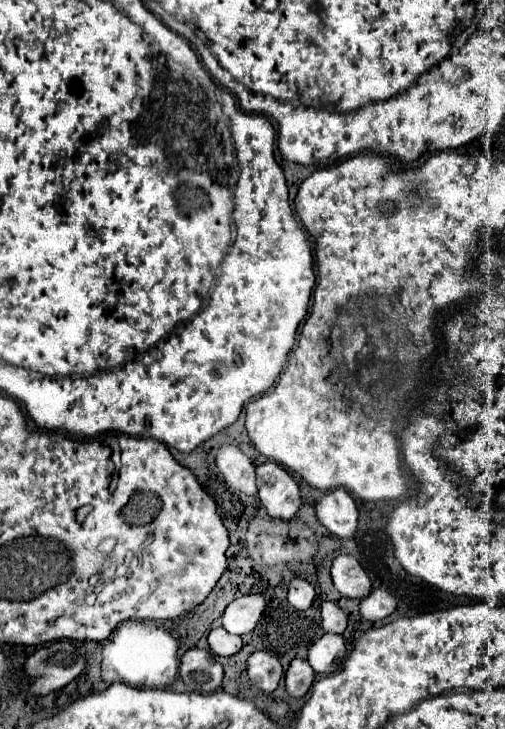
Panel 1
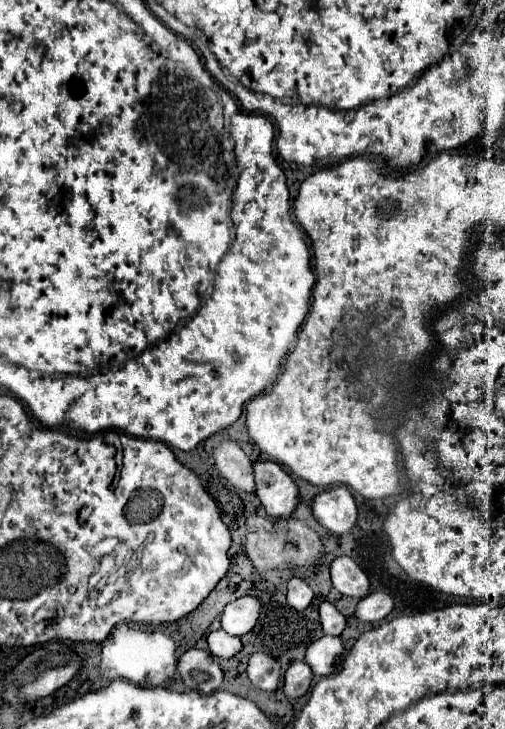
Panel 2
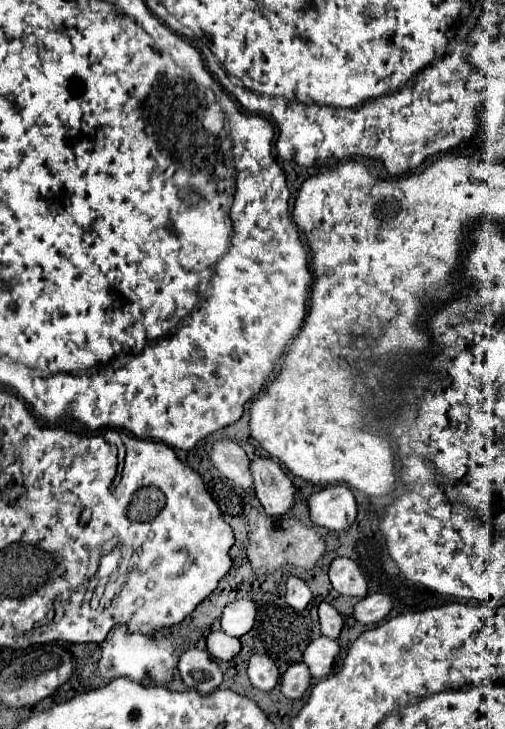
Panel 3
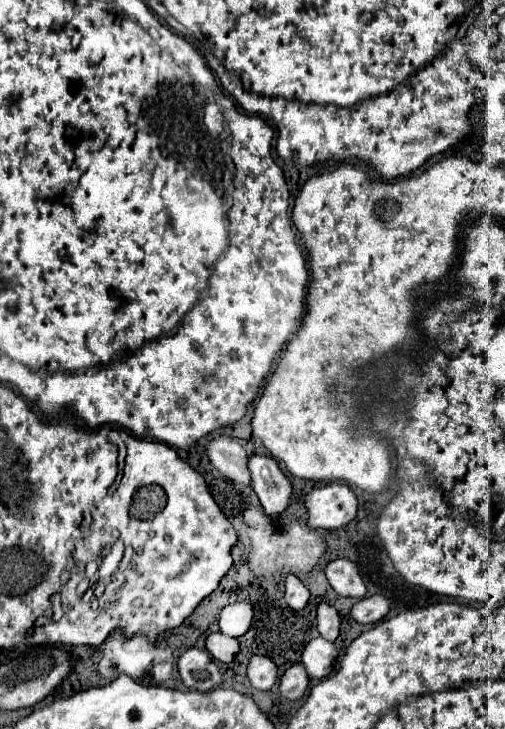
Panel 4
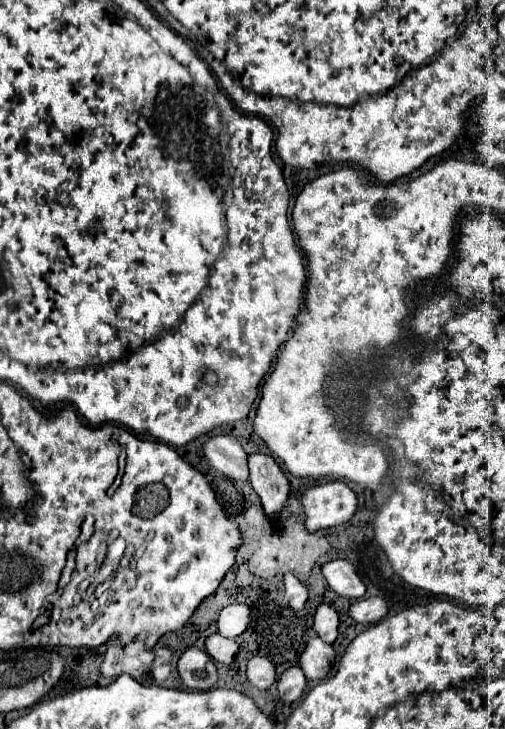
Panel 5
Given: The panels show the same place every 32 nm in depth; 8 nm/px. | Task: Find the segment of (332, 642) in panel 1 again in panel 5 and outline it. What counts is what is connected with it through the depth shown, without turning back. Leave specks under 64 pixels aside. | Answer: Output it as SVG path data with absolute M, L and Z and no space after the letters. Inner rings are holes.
M312 638L300 656L300 666L306 672L308 680L322 680L332 672L334 658L336 658L336 650L332 644L320 638Z

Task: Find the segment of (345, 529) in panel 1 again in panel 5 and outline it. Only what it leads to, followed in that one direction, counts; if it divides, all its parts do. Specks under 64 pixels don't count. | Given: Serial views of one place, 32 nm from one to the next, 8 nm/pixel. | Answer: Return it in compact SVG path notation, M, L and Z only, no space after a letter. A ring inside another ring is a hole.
M320 482L302 494L306 512L306 528L316 532L320 528L336 528L346 524L356 514L356 494L344 482Z

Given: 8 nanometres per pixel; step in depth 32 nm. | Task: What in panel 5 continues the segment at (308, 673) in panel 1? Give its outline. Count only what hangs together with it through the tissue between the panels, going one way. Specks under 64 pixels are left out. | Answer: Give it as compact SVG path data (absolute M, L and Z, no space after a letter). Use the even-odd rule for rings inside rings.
M292 666L288 668L280 680L278 680L278 694L282 700L286 702L296 702L302 694L304 694L304 688L306 688L306 676L302 672L300 666Z

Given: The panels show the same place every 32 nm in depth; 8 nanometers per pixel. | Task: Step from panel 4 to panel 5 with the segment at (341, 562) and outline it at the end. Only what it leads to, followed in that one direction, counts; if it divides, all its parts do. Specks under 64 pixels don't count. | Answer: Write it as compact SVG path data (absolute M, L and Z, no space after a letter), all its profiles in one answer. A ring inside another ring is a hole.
M332 560L322 566L322 572L330 584L330 588L338 596L346 598L362 598L366 588L356 572L356 568L348 560Z

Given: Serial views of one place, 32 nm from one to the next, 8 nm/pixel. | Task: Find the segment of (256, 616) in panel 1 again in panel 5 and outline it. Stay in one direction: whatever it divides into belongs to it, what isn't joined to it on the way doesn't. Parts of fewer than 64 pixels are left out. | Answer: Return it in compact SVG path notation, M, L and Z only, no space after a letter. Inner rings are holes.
M246 604L226 606L218 616L218 632L228 638L240 636L250 624L250 608Z

